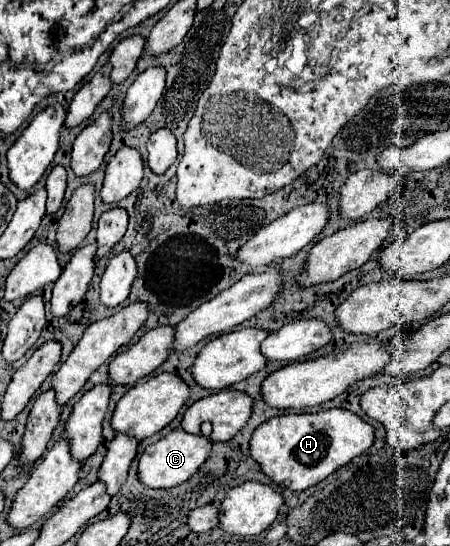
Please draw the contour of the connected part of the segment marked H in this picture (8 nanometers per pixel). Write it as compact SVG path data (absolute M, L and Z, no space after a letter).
M331 408L315 414L283 414L263 422L251 438L251 458L261 466L273 484L289 490L305 490L337 468L345 466L351 458L363 454L373 444L373 426L349 410Z

